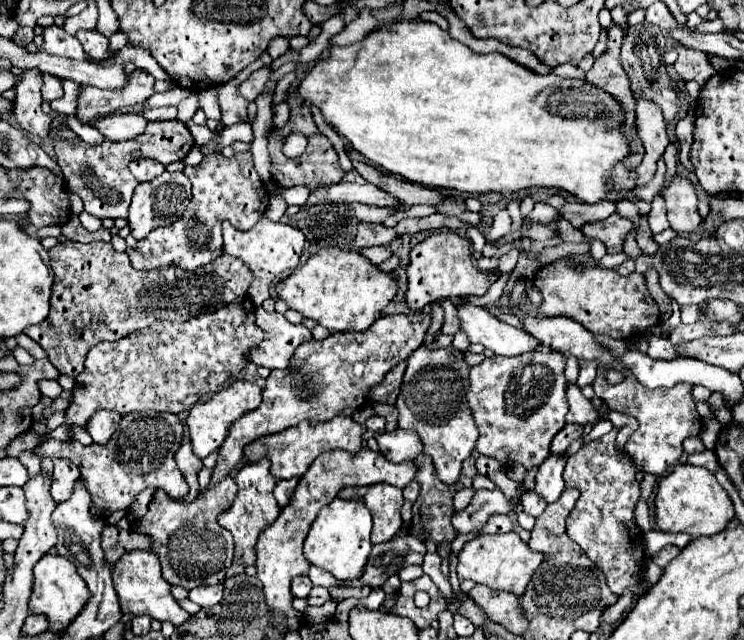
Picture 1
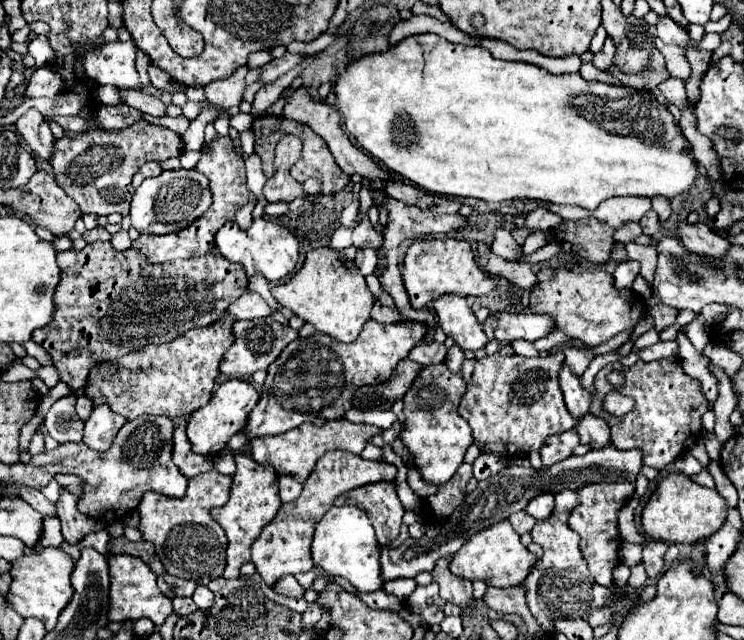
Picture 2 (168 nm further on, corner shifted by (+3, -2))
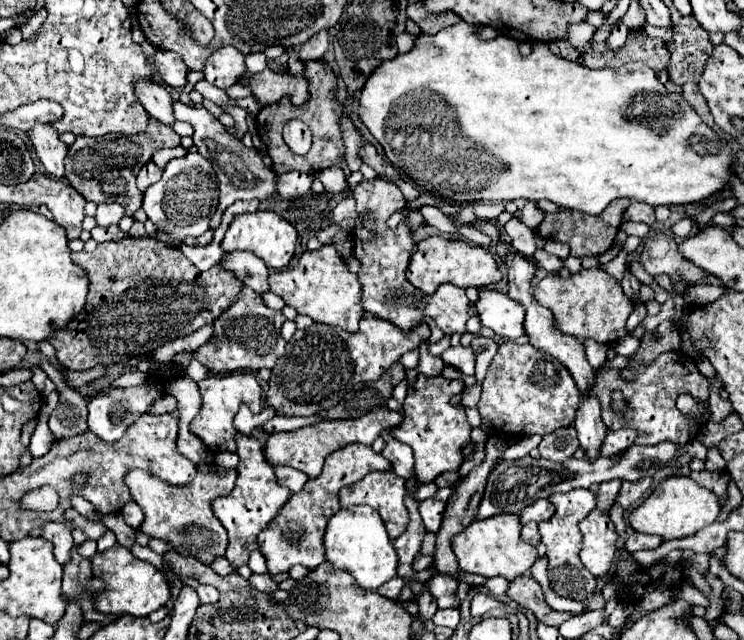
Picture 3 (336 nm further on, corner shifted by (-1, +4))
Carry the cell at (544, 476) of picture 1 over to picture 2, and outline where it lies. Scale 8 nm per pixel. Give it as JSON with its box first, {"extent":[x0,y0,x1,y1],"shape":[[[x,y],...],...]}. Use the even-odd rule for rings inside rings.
{"extent":[525,495,555,519],"shape":[[[537,495],[535,499],[531,499],[531,503],[525,507],[525,511],[529,515],[533,515],[535,519],[547,519],[553,511],[553,499],[555,499],[555,495]]]}

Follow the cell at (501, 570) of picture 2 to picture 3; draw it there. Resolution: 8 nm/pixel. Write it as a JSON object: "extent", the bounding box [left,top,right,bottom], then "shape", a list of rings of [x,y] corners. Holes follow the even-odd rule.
{"extent":[451,513,537,581],"shape":[[[509,513],[487,517],[487,519],[475,519],[463,533],[459,533],[459,537],[451,539],[451,547],[457,555],[461,571],[477,573],[483,577],[501,575],[509,581],[513,581],[519,575],[525,575],[537,559],[535,547],[527,545],[521,539],[519,515],[509,515]]]}

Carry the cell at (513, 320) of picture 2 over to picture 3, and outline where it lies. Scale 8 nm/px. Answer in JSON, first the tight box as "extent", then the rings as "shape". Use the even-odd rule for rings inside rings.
{"extent":[473,289,525,341],"shape":[[[485,289],[479,293],[479,299],[473,307],[475,307],[475,313],[479,315],[481,325],[487,329],[493,329],[495,335],[507,337],[511,341],[525,335],[525,329],[523,329],[525,309],[517,305],[517,301],[507,297],[507,293]]]}

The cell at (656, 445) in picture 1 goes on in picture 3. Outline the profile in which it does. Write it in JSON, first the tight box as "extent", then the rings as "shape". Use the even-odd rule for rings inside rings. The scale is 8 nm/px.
{"extent":[593,351,709,445],"shape":[[[679,351],[661,353],[655,363],[641,367],[639,375],[631,383],[625,383],[619,375],[621,375],[619,369],[599,373],[599,379],[593,387],[593,393],[601,401],[601,419],[609,431],[621,429],[621,427],[637,429],[639,445],[657,445],[661,441],[673,441],[677,445],[685,445],[685,443],[689,443],[689,439],[693,439],[697,435],[697,429],[675,407],[675,399],[681,393],[691,393],[699,401],[707,401],[709,399],[709,381],[697,371],[695,363],[685,353],[679,353]],[[615,389],[619,389],[623,393],[625,403],[627,403],[627,411],[623,415],[617,415],[611,409],[611,391],[615,391]]]}

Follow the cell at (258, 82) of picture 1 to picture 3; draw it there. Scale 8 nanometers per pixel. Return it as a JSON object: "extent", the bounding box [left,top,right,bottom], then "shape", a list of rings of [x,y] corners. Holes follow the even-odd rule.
{"extent":[297,29,329,61],"shape":[[[323,29],[323,31],[315,33],[315,37],[311,37],[311,41],[297,47],[297,57],[303,61],[305,59],[321,59],[327,51],[327,45],[329,45],[329,35]]]}

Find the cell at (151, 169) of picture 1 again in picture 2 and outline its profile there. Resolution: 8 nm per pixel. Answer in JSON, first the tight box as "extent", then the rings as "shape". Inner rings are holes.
{"extent":[133,163,163,187],"shape":[[[145,163],[145,165],[133,175],[133,187],[139,187],[141,181],[147,179],[147,177],[157,177],[161,171],[163,171],[163,169],[159,167],[159,163]]]}

